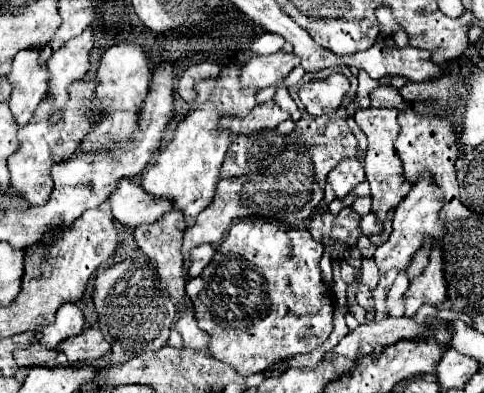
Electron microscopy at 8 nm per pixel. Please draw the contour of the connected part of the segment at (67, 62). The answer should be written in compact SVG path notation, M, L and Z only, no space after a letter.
M88 27L82 35L66 41L50 59L50 81L48 81L48 97L62 109L68 101L68 85L82 79L90 67L90 51L92 51L92 27Z

